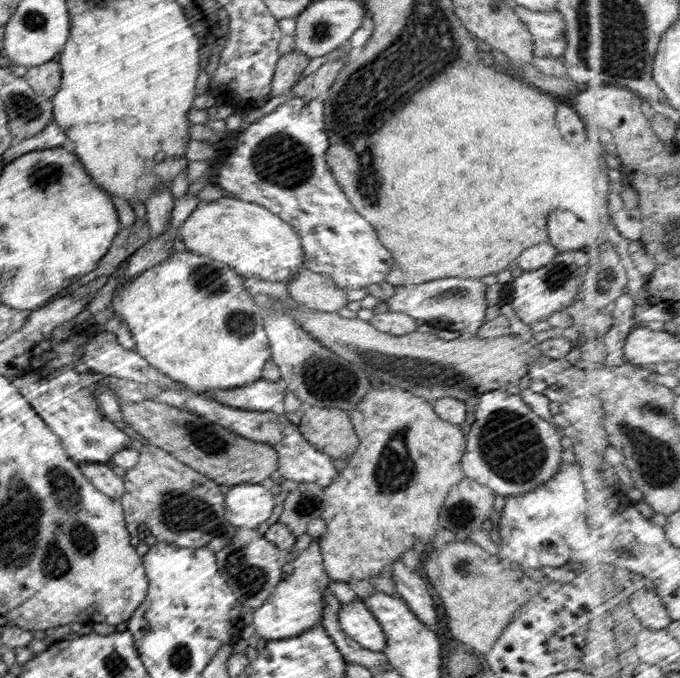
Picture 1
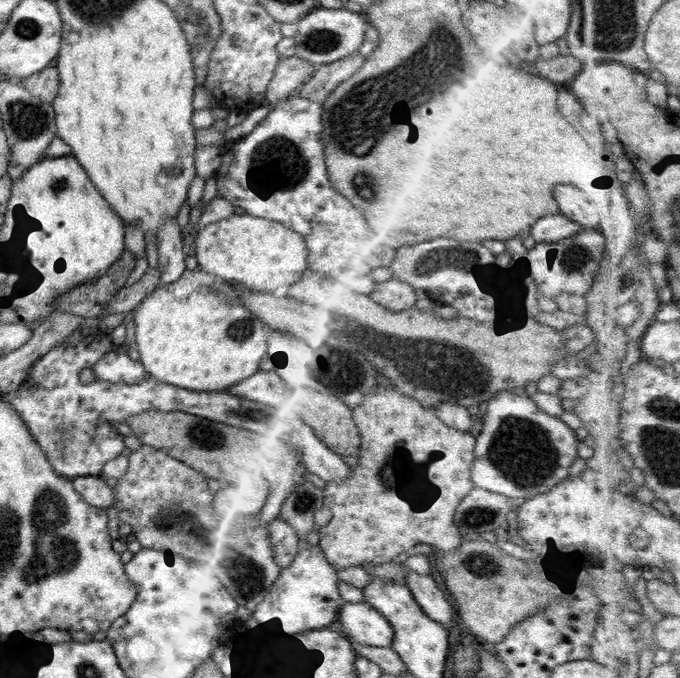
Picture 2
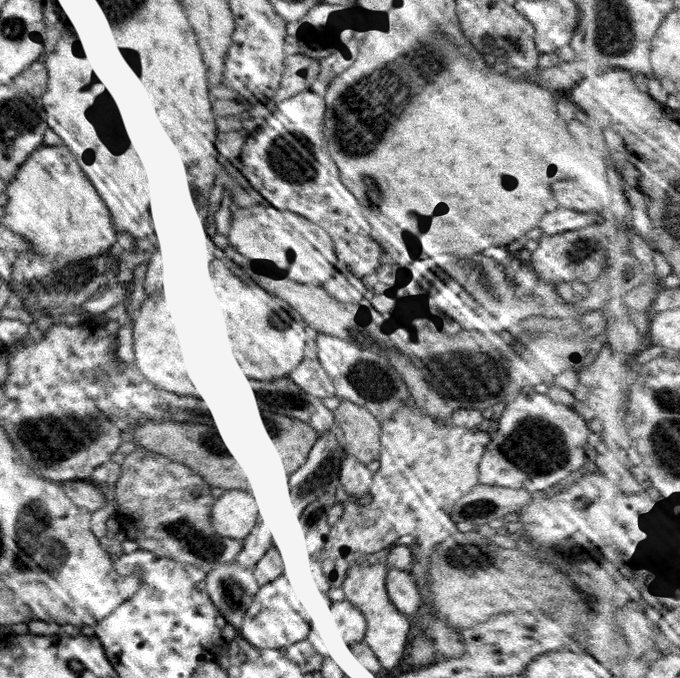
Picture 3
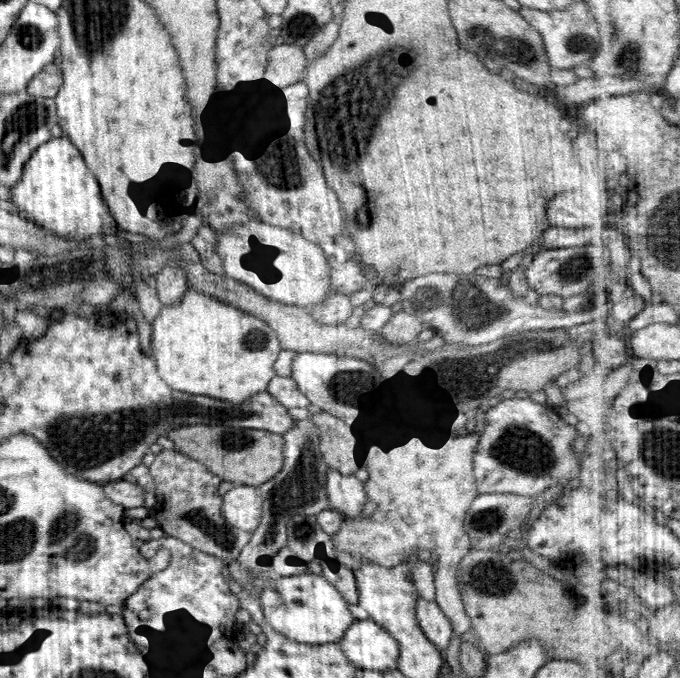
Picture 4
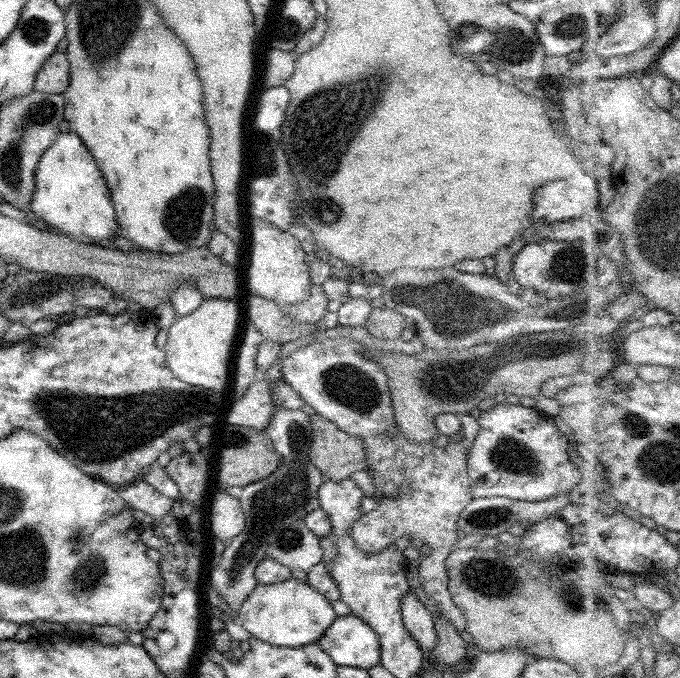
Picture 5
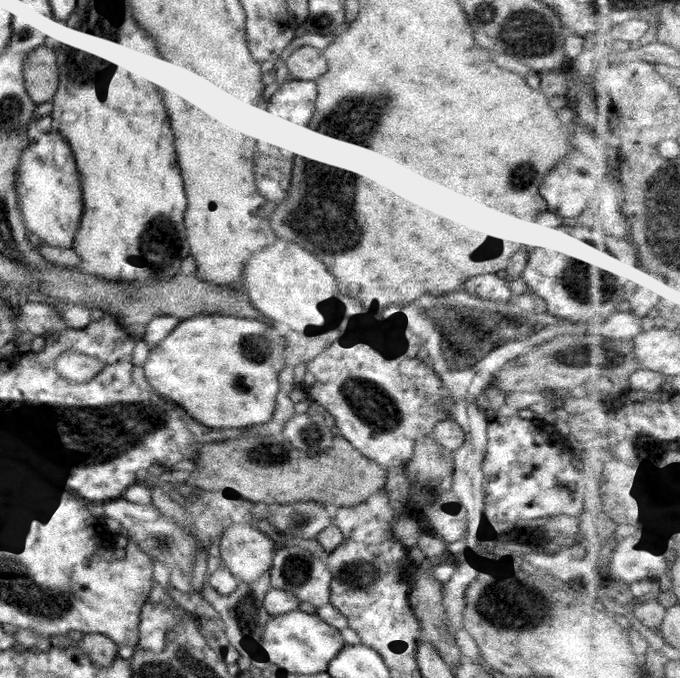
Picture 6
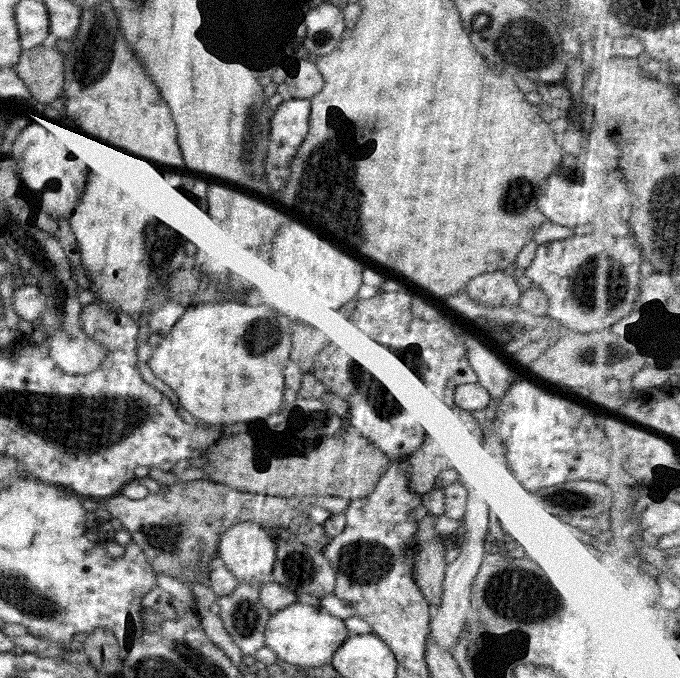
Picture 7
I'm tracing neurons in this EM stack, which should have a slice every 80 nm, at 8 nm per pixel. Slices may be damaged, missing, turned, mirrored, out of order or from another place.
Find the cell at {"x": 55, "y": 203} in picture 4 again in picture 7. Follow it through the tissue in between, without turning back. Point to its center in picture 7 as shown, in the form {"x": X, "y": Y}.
{"x": 50, "y": 154}

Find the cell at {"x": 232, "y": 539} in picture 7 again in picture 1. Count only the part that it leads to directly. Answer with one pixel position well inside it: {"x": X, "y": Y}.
{"x": 248, "y": 505}

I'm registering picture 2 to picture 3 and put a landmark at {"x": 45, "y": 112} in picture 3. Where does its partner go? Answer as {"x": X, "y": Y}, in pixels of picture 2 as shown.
{"x": 57, "y": 117}

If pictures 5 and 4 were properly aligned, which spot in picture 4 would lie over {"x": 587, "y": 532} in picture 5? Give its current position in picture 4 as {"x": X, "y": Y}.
{"x": 593, "y": 526}

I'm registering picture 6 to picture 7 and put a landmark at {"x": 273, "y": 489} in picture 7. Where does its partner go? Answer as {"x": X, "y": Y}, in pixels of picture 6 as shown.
{"x": 274, "y": 499}

